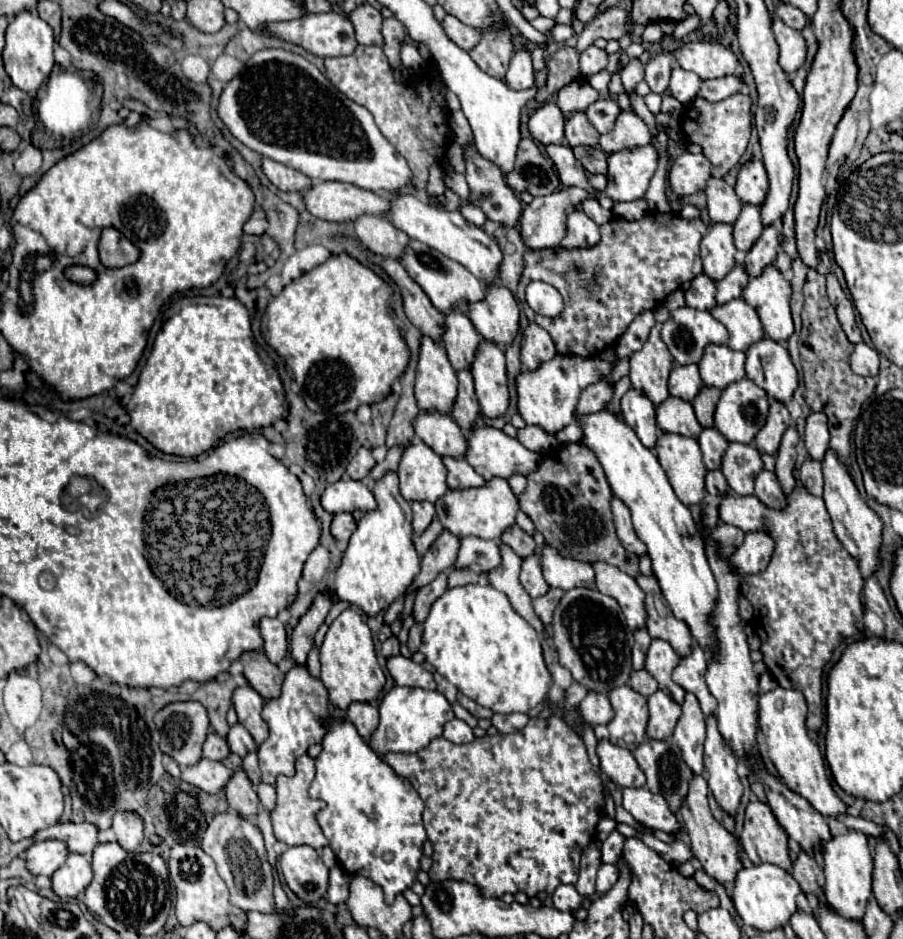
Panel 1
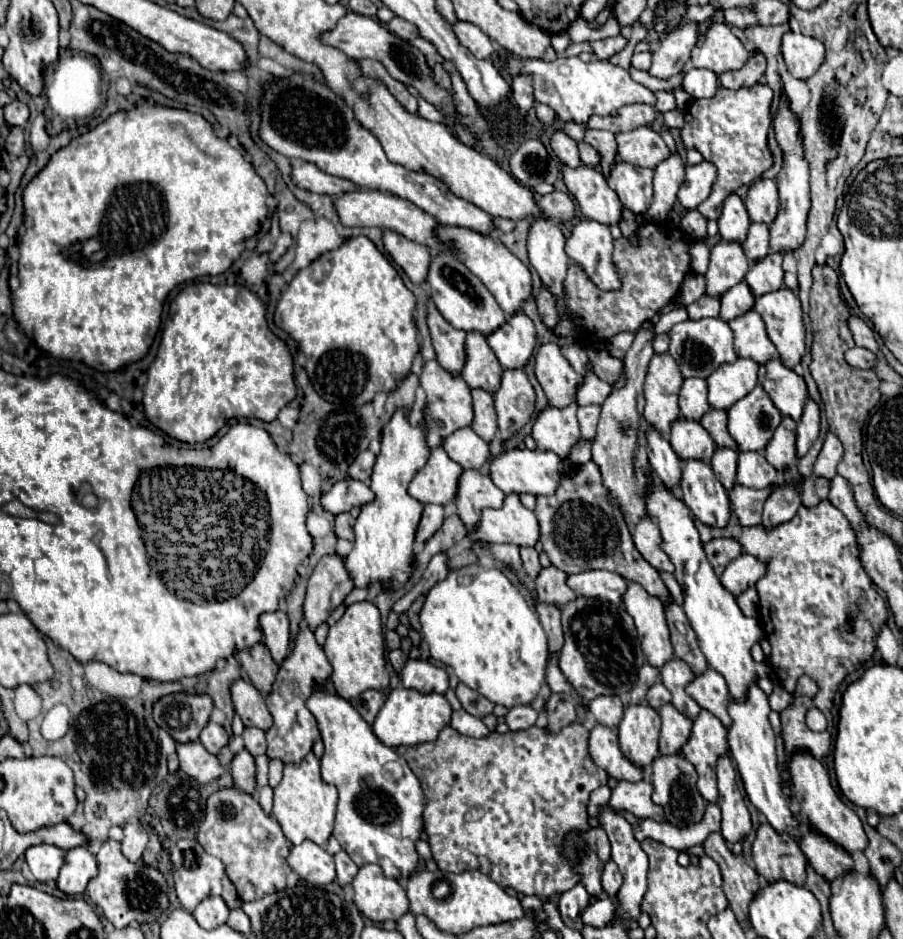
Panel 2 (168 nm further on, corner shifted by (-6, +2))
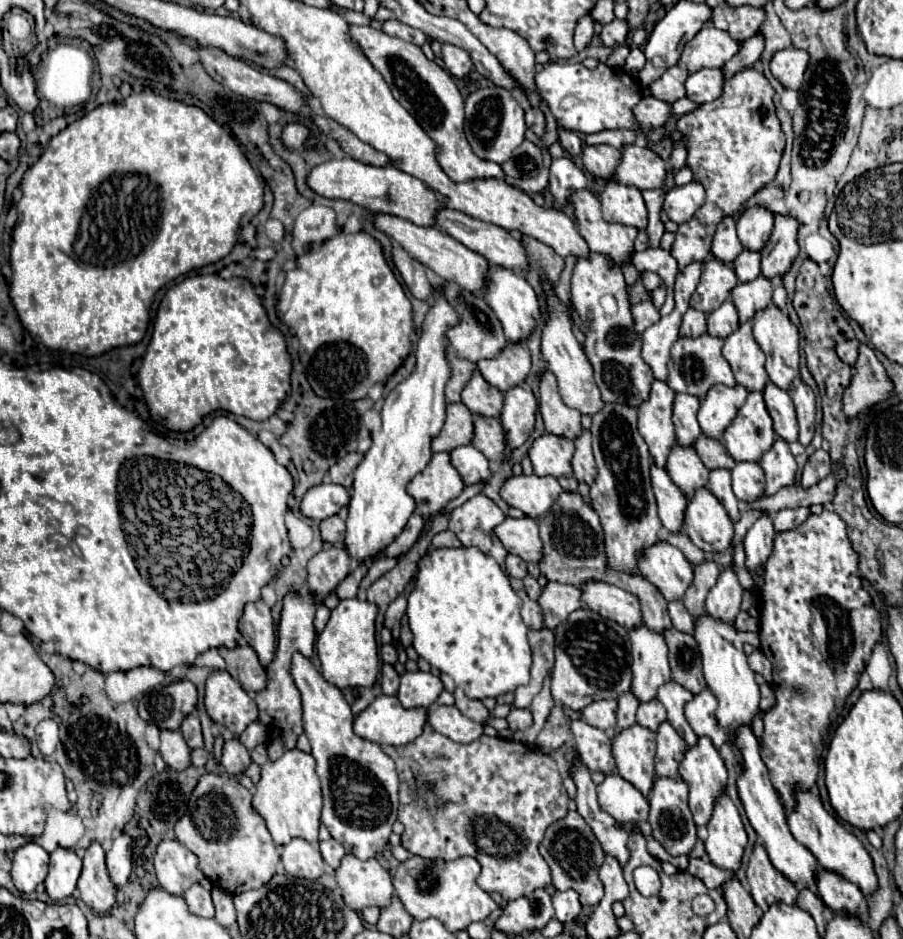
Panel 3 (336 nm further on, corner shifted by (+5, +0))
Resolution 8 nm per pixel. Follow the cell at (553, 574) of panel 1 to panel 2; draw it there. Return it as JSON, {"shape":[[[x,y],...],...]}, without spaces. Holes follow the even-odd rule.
{"shape":[[[592,569],[592,571],[568,575],[566,581],[568,581],[568,587],[572,591],[576,591],[576,595],[598,597],[598,599],[612,601],[616,605],[622,603],[622,595],[626,591],[624,577],[620,577],[618,573],[612,573],[612,571]]]}

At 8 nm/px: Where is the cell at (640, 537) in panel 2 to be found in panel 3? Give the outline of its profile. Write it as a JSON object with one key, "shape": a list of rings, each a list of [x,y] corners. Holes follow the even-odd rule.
{"shape":[[[665,541],[643,551],[639,557],[639,571],[663,593],[667,603],[681,599],[689,583],[693,583],[693,565],[679,549]]]}

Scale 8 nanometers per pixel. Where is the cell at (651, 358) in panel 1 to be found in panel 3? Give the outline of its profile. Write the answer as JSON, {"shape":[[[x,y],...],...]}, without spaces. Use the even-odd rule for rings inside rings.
{"shape":[[[655,381],[651,387],[649,401],[639,407],[639,431],[657,467],[665,467],[665,459],[669,457],[669,447],[677,443],[671,421],[673,399],[675,391],[667,383]]]}

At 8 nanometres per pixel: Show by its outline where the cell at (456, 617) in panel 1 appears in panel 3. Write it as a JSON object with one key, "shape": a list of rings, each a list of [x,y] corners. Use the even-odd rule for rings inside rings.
{"shape":[[[439,547],[439,549],[431,549],[425,557],[421,557],[417,561],[417,573],[413,579],[413,587],[407,595],[407,617],[409,617],[409,627],[413,631],[413,647],[419,653],[419,657],[423,657],[431,667],[439,669],[441,673],[447,673],[457,687],[461,687],[469,697],[473,699],[485,699],[485,697],[499,697],[501,693],[509,693],[515,691],[519,685],[527,685],[529,683],[529,669],[531,669],[531,649],[529,649],[529,641],[527,641],[527,625],[523,623],[519,611],[521,611],[521,599],[517,597],[517,593],[513,591],[509,577],[505,575],[505,571],[497,565],[497,561],[491,555],[485,555],[479,547]]]}

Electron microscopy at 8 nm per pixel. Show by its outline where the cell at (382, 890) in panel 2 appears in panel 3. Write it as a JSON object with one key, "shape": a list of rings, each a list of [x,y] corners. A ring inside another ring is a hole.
{"shape":[[[347,853],[335,869],[335,879],[345,903],[357,913],[369,905],[385,907],[393,897],[391,875],[375,857],[361,861]]]}

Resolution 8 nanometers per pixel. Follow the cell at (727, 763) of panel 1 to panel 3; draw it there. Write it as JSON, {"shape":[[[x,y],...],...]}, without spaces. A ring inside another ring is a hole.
{"shape":[[[721,795],[713,817],[707,825],[709,837],[705,841],[705,851],[709,861],[725,871],[735,873],[741,867],[741,857],[747,845],[747,833],[739,817],[737,807],[727,795]]]}

